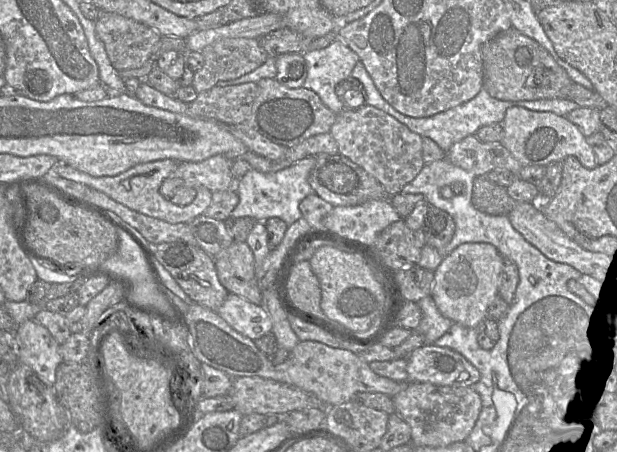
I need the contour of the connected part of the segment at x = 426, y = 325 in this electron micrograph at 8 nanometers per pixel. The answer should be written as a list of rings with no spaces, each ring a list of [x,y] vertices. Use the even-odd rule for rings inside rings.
[[[431,295],[417,303],[422,311],[422,319],[416,330],[412,332],[420,333],[425,344],[433,344],[451,328],[453,322],[439,312]]]

